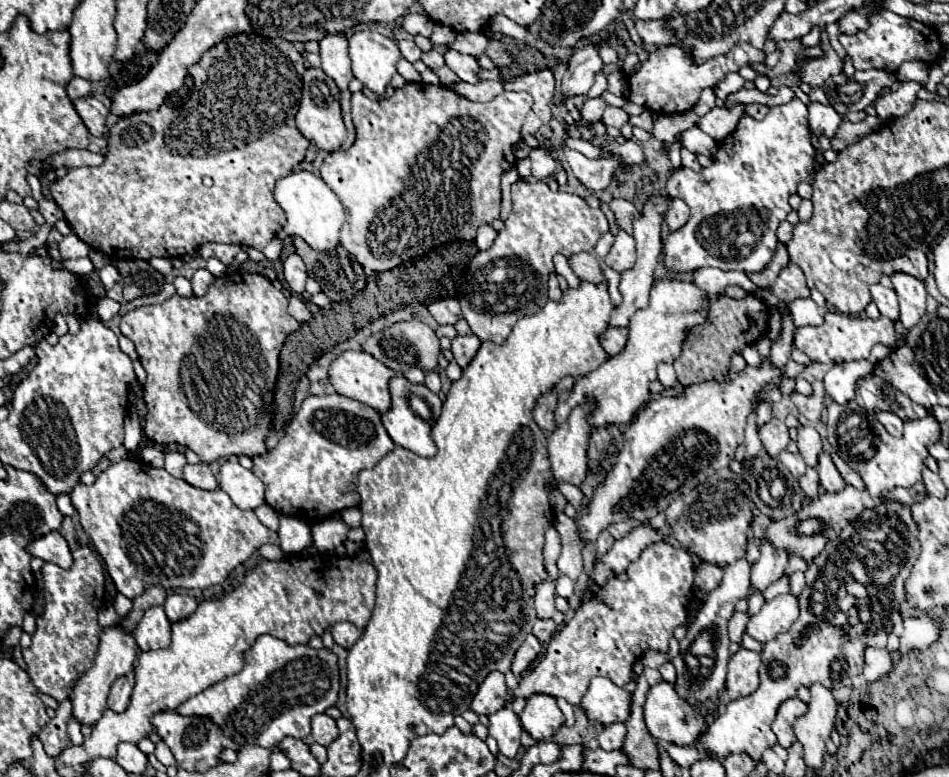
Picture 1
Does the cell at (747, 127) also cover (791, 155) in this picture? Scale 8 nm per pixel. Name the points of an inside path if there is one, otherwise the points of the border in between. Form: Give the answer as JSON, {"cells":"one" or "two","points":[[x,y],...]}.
{"cells":"one","points":[[771,142]]}

